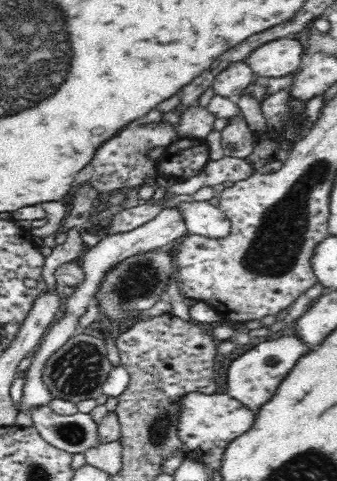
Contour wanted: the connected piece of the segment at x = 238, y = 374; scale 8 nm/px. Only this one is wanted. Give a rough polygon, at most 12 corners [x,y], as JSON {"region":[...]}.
{"region":[[295,333],[231,361],[228,394],[257,412],[308,353]]}

